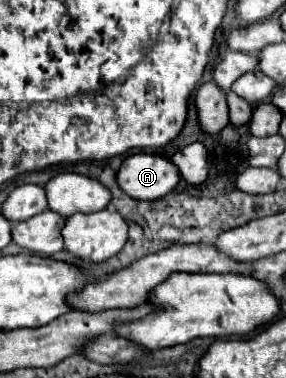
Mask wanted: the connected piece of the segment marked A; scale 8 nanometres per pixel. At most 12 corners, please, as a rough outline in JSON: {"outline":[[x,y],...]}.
{"outline":[[135,153],[117,183],[131,199],[155,201],[175,189],[167,157]]}

